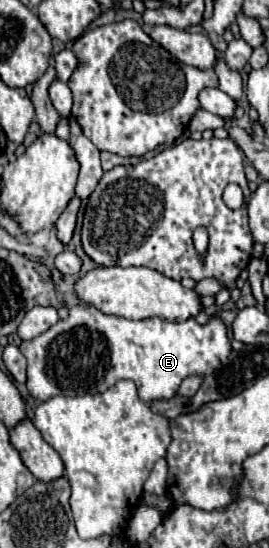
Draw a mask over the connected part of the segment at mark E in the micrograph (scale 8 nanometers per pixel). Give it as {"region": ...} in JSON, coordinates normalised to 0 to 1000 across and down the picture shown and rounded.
{"region":[[[346,558],[257,562],[257,580],[219,584],[130,620],[78,624],[78,646],[100,653],[100,712],[123,726],[167,734],[190,723],[294,723],[301,715],[390,715],[442,693],[494,693],[532,734],[628,730],[651,723],[665,701],[695,686],[777,686],[859,646],[859,620],[822,580],[777,577],[770,591],[732,591],[717,580],[680,588],[628,588],[591,580],[472,584],[450,577],[398,577]]]}

